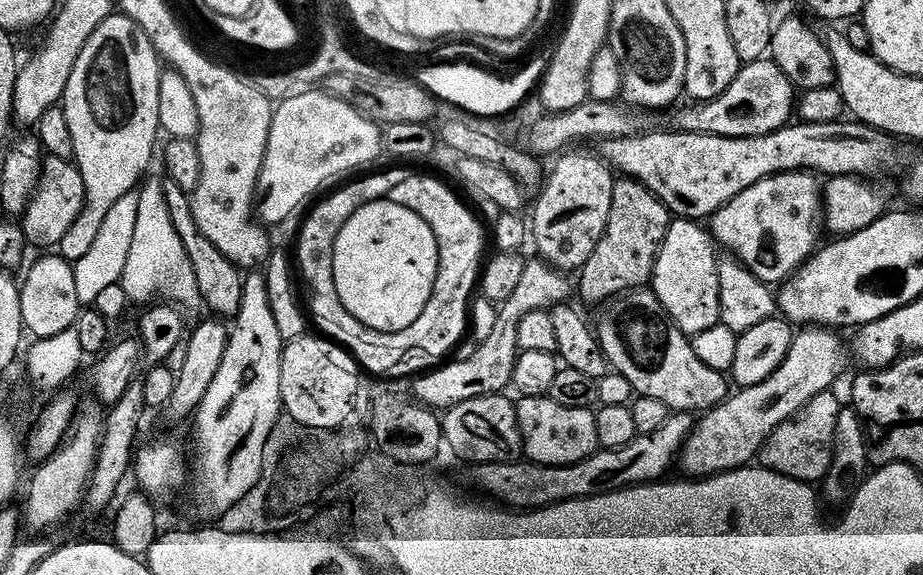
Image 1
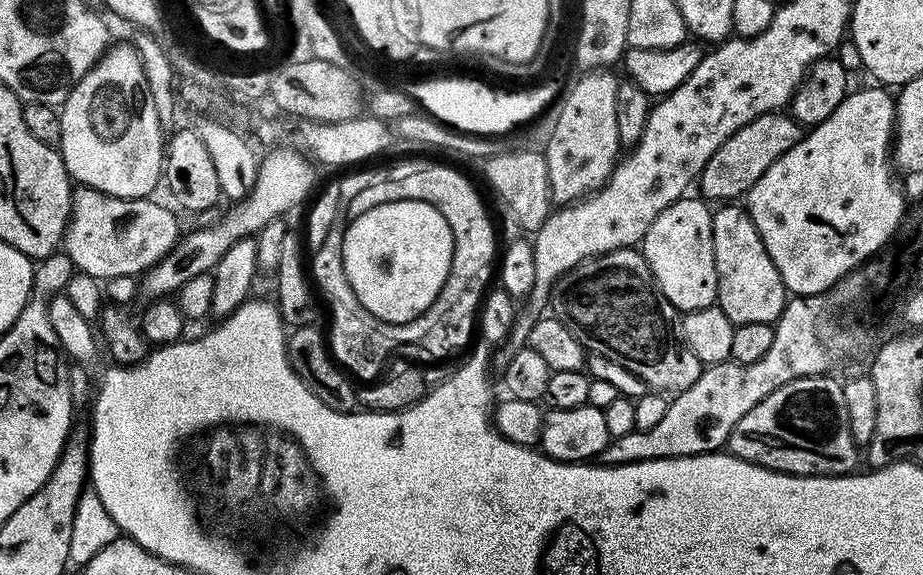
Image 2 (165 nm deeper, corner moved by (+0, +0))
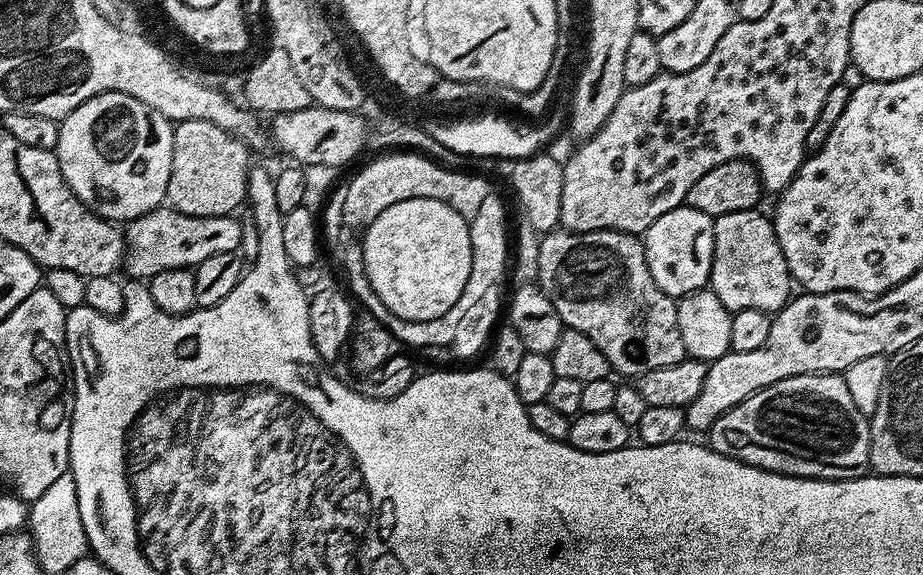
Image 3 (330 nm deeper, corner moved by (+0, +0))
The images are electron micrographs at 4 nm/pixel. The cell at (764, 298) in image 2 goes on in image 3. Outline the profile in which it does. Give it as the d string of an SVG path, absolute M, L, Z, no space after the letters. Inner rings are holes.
M738 210L714 219L714 258L710 291L733 313L738 310L762 310L775 314L788 303L794 281L788 273L782 246L778 246L771 219L760 210Z

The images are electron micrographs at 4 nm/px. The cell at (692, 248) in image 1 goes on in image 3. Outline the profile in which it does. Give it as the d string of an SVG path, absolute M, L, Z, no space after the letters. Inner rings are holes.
M681 206L662 214L642 234L646 262L654 282L670 297L689 296L709 287L714 258L714 217Z

